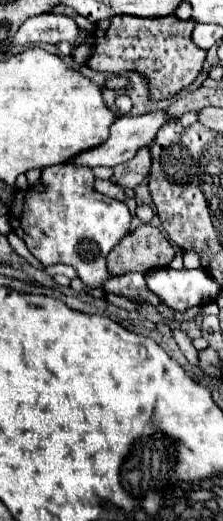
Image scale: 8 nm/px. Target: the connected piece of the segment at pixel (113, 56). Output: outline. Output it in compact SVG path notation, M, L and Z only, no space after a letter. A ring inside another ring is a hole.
M115 16L103 26L103 34L97 38L103 42L93 42L93 50L87 58L87 66L97 72L121 74L121 72L137 72L147 80L149 98L165 100L173 98L179 90L185 90L201 72L205 62L205 50L195 46L191 38L191 30L195 28L195 20L179 20L177 16L165 18L131 18L131 16Z

